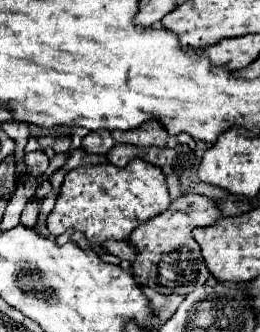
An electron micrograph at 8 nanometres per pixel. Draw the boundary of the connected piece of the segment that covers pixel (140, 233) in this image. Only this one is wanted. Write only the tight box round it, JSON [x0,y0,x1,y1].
[127,195,221,295]

